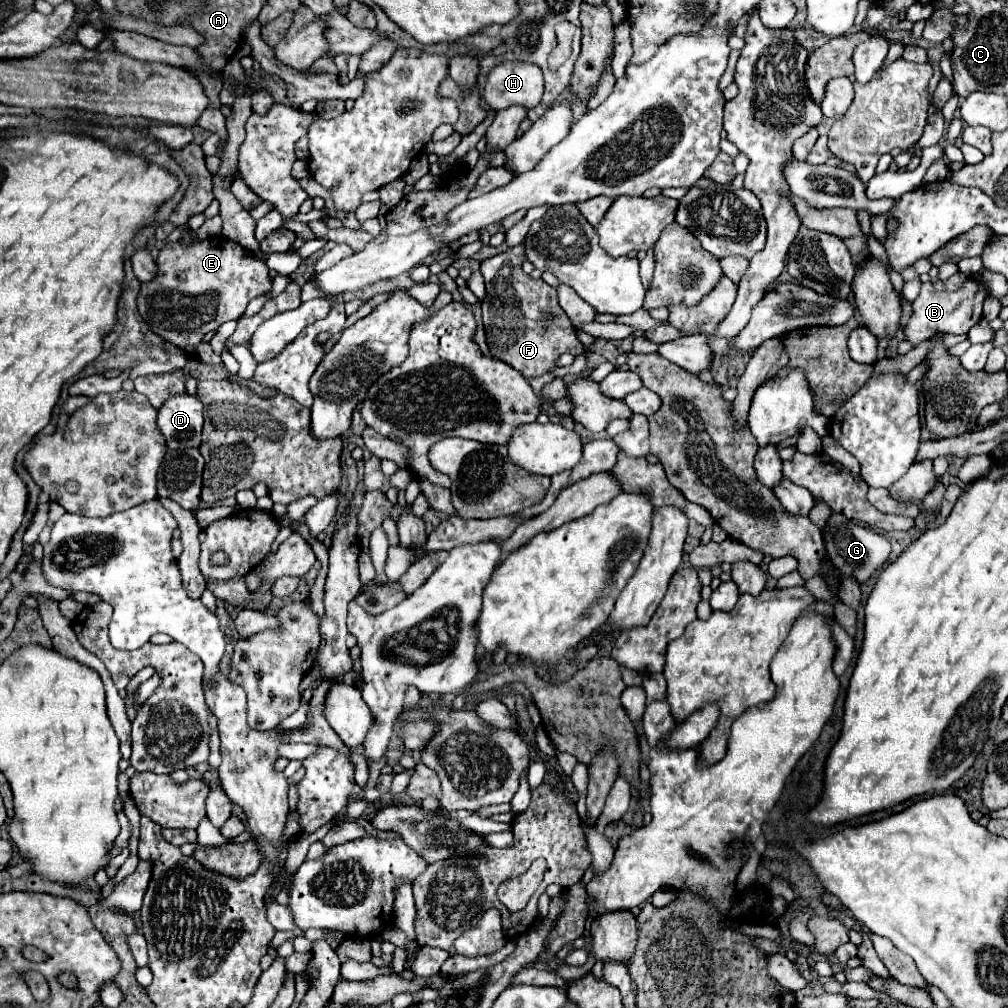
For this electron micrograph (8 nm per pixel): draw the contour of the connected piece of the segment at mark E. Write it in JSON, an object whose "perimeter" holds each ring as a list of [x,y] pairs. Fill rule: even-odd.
{"perimeter":[[[212,236],[212,238],[200,240],[200,242],[192,242],[192,244],[168,242],[160,250],[156,264],[158,264],[158,272],[156,272],[154,282],[140,284],[140,294],[136,300],[138,312],[154,334],[162,336],[166,342],[170,342],[182,350],[194,350],[202,342],[206,332],[218,330],[218,326],[228,320],[240,318],[240,314],[244,314],[244,310],[252,298],[264,296],[272,290],[268,266],[262,260],[256,260],[240,244],[226,240],[224,236]]]}

